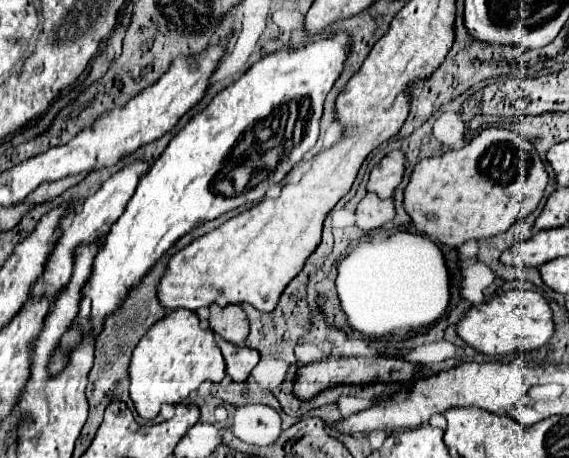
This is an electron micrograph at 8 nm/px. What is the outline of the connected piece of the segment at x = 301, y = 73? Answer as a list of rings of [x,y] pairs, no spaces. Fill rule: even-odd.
[[[337,33],[327,39],[311,41],[301,49],[277,51],[259,59],[249,71],[245,71],[245,75],[241,75],[241,79],[219,91],[201,113],[191,117],[187,125],[177,131],[167,149],[141,177],[137,191],[129,199],[123,215],[115,221],[115,225],[111,225],[111,231],[105,235],[99,253],[93,259],[91,275],[81,289],[77,317],[73,319],[67,333],[63,333],[59,345],[55,347],[55,353],[51,353],[47,365],[47,371],[51,375],[63,371],[63,367],[69,363],[71,349],[75,349],[77,343],[81,343],[85,337],[97,337],[103,331],[107,315],[115,313],[121,307],[131,289],[141,283],[141,279],[165,255],[165,251],[181,239],[181,235],[189,233],[193,227],[203,225],[205,221],[217,219],[219,215],[237,209],[239,205],[259,201],[265,197],[273,181],[279,183],[291,171],[291,167],[303,159],[303,155],[317,143],[323,101],[337,81],[347,59],[347,39],[349,37],[345,33]]]

